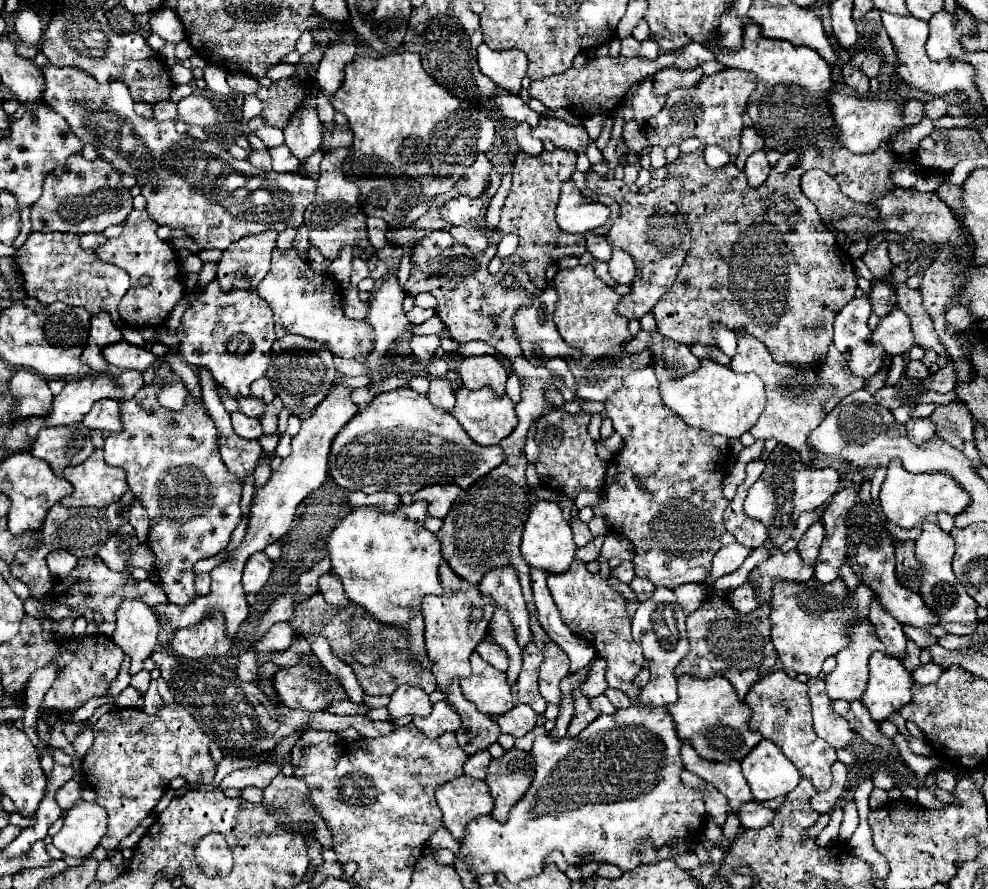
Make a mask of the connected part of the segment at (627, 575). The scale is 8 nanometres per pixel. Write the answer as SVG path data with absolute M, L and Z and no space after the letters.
M623 560L617 568L611 570L609 576L611 576L611 578L617 578L617 580L621 580L621 582L625 582L625 584L629 584L629 582L633 580L633 576L635 576L635 572L633 572L633 562Z

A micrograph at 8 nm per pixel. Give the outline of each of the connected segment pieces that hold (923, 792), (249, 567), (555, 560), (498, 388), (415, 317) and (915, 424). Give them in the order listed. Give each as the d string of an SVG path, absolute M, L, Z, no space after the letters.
M925 788L918 789L917 803L923 808L935 810L940 810L945 806Z
M255 552L255 554L247 560L247 564L245 564L245 568L243 568L243 590L245 590L247 594L249 594L249 592L257 594L257 592L265 586L267 578L269 578L269 574L271 574L271 568L273 568L271 560L267 560L267 556L265 556L263 552Z
M539 500L535 510L529 514L529 520L525 522L523 542L521 542L523 558L533 568L543 568L547 572L563 574L563 572L569 570L571 562L575 560L575 550L577 550L577 546L573 542L573 534L571 534L569 522L563 518L559 504L557 502L549 502L549 500Z
M463 356L457 360L457 374L469 390L491 386L497 396L505 392L507 372L495 356Z
M413 308L411 312L407 312L407 318L413 322L413 324L423 324L425 320L429 320L431 316L435 314L433 308Z
M911 418L907 424L907 436L911 438L913 444L925 444L935 436L935 424L929 418Z

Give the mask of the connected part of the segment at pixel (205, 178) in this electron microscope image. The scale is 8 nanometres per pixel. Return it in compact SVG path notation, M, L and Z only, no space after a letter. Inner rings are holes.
M53 64L43 66L41 72L45 78L45 88L41 96L43 102L53 106L67 120L75 136L83 144L95 146L117 172L135 174L137 184L141 186L141 194L147 198L147 212L159 226L185 230L201 250L207 248L225 250L227 246L231 246L223 252L217 268L217 280L225 292L231 288L243 288L243 290L255 288L267 276L277 232L285 230L287 226L299 228L303 224L305 208L315 200L317 184L309 176L301 176L297 172L275 172L275 170L261 172L255 166L251 166L247 160L233 158L227 152L227 148L217 140L197 140L189 134L179 134L171 120L159 122L155 118L147 120L137 116L137 112L133 110L129 88L123 82L99 84L93 76L89 76L83 70L57 68ZM213 164L215 164L215 180L209 174L209 168Z

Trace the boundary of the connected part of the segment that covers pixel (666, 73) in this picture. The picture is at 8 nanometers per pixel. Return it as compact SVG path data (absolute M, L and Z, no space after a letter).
M665 68L655 74L655 94L667 94L673 88L689 88L695 86L703 76L703 70L691 68L691 70L677 70L677 68Z

